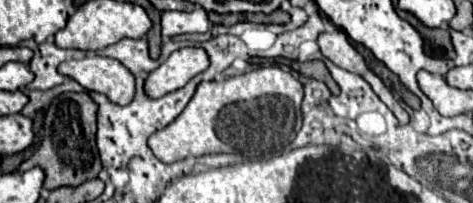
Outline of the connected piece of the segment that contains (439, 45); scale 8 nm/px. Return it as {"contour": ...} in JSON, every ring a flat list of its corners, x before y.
{"contour":[[406,16,406,20,420,32,420,36,424,38,424,52,432,58,454,58,454,46,450,40,450,32,444,28,428,28,424,26,418,18,414,16]]}

